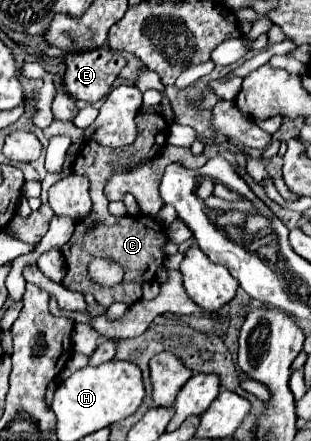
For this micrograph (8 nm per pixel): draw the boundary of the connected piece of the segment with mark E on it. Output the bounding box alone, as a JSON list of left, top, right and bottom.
[62,49,126,105]

